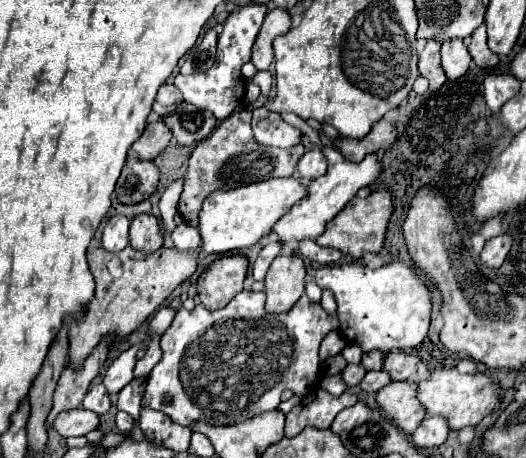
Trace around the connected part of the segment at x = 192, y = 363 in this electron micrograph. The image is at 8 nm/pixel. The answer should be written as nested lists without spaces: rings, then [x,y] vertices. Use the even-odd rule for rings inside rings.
[[[243,290],[239,292],[225,308],[221,310],[207,310],[203,308],[201,304],[195,306],[193,310],[185,310],[181,308],[175,316],[175,320],[171,322],[171,326],[165,330],[165,334],[161,336],[161,360],[155,364],[155,368],[151,370],[151,374],[147,376],[147,386],[145,386],[145,394],[143,394],[143,400],[141,400],[141,406],[145,408],[151,408],[151,410],[159,410],[163,414],[167,414],[175,424],[181,424],[181,426],[189,426],[191,422],[207,422],[207,424],[213,424],[213,426],[229,426],[229,424],[237,424],[237,422],[243,422],[243,420],[249,420],[253,416],[259,416],[267,410],[275,410],[281,402],[281,392],[283,390],[293,390],[295,396],[303,398],[307,396],[317,384],[319,384],[319,378],[323,374],[323,360],[319,358],[319,346],[321,346],[321,340],[331,332],[331,330],[339,330],[339,318],[337,314],[327,314],[319,302],[313,302],[307,298],[307,294],[303,294],[297,304],[285,312],[285,314],[269,314],[265,310],[265,292],[251,292],[251,290]],[[165,398],[171,398],[173,402],[167,406],[163,400]]]

